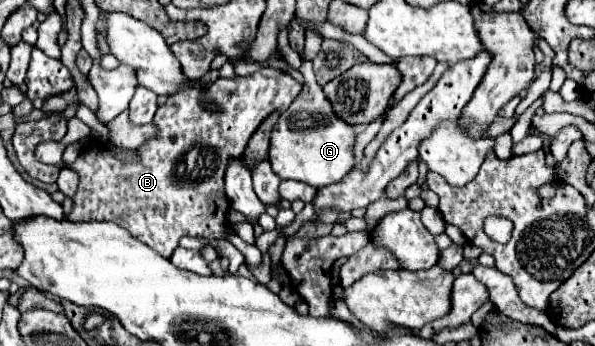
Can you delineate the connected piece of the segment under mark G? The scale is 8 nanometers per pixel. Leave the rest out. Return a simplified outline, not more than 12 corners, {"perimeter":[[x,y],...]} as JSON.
{"perimeter":[[295,18],[301,94],[271,132],[281,180],[315,188],[353,168],[355,132],[335,116]]}

